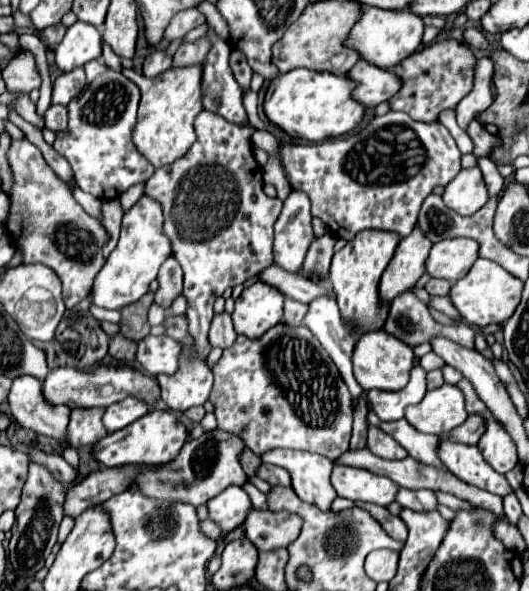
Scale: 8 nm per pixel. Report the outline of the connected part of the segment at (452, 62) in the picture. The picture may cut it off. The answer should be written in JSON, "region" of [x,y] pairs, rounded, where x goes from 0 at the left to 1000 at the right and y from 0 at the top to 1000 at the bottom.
{"region":[[[826,66],[807,80],[796,80],[788,93],[758,103],[743,124],[758,134],[758,151],[735,168],[739,188],[773,191],[784,205],[819,208],[830,201],[830,191],[841,184],[856,184],[868,171],[894,151],[898,130],[898,93],[894,86],[864,66]]]}

